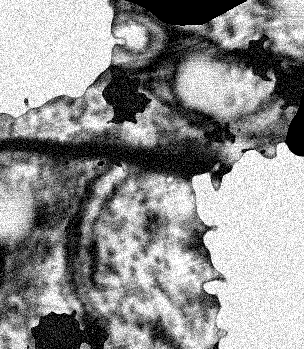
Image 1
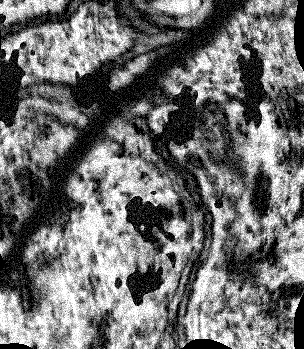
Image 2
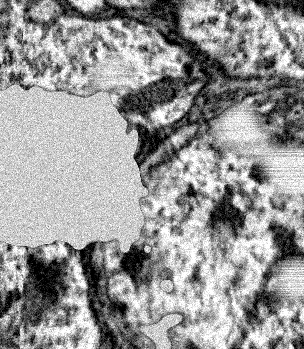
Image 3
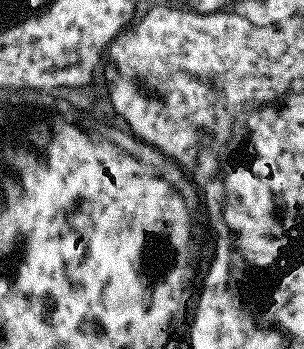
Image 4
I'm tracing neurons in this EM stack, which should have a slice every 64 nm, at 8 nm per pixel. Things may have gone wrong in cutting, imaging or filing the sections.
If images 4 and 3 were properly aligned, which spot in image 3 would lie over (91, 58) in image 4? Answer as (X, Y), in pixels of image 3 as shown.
(215, 64)

